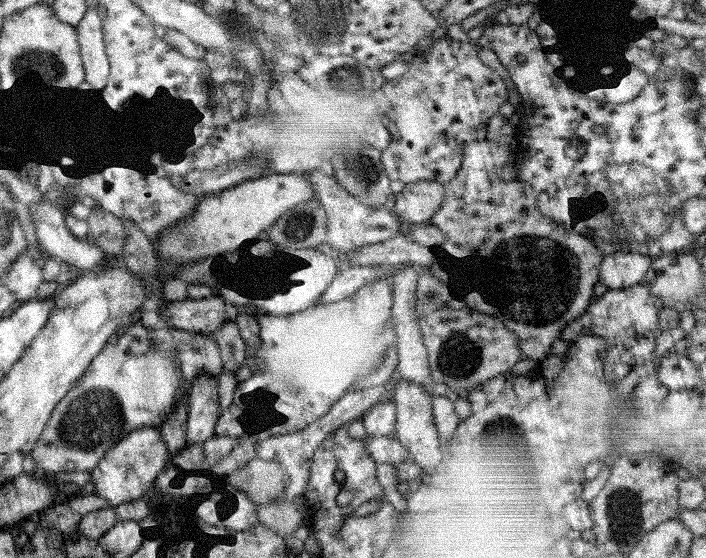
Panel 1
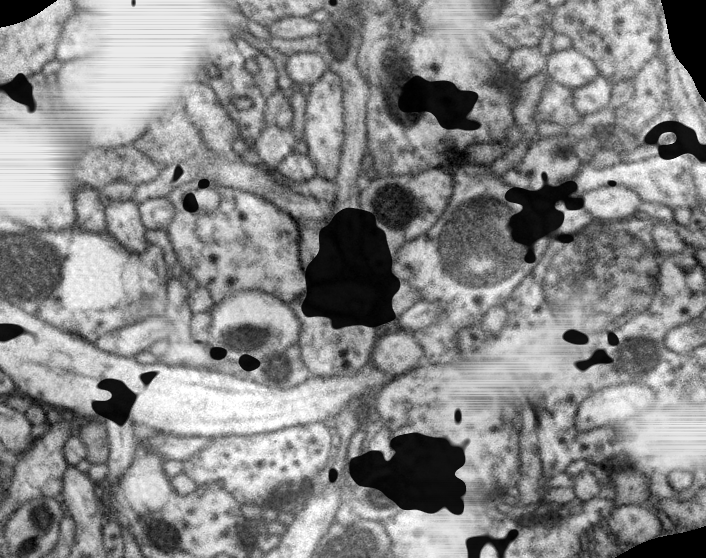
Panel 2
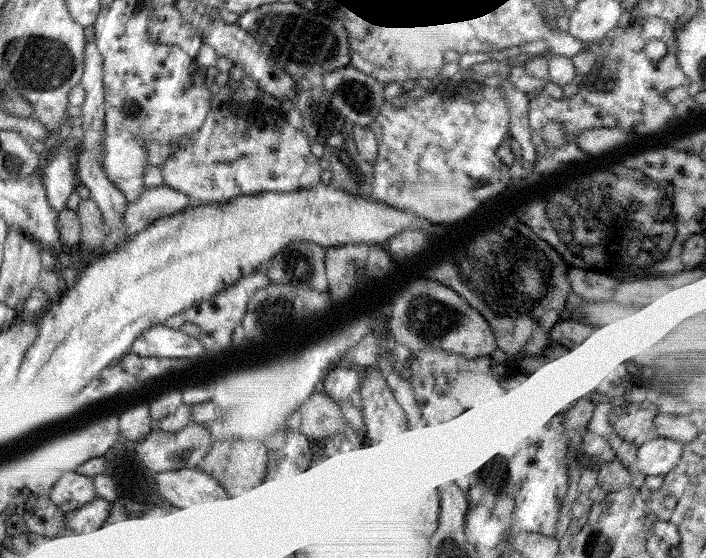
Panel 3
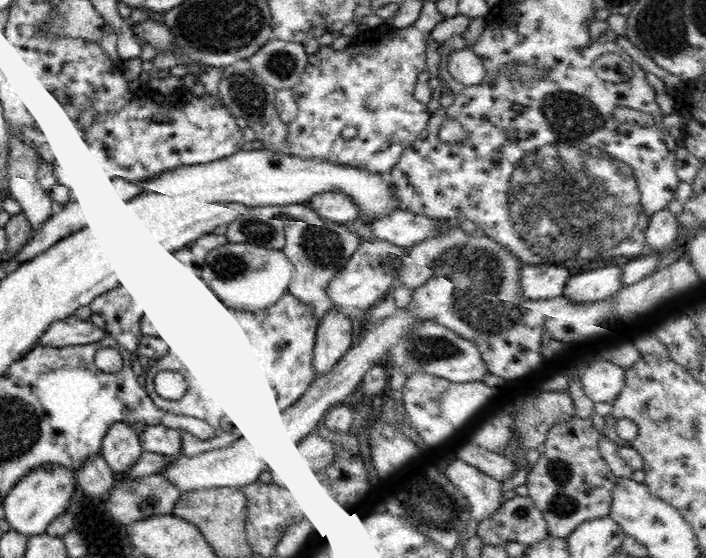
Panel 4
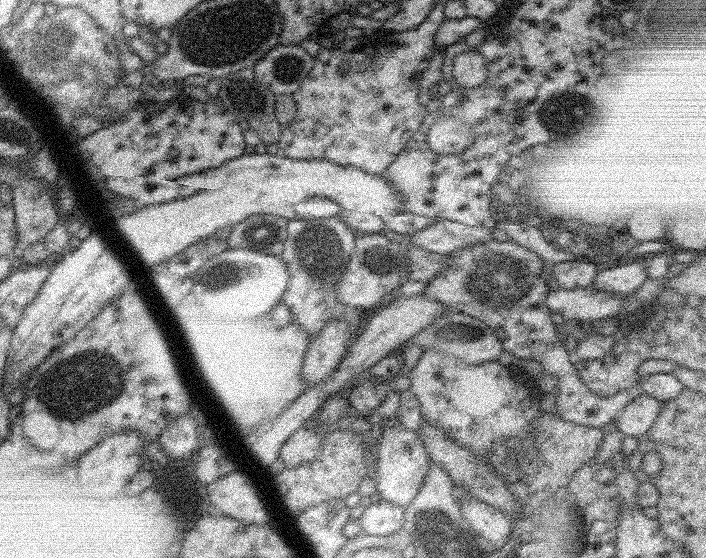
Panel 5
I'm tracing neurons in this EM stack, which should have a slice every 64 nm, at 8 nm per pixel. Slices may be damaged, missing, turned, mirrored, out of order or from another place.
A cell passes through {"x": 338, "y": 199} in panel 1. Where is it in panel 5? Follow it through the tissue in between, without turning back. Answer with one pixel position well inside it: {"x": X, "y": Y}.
{"x": 316, "y": 252}

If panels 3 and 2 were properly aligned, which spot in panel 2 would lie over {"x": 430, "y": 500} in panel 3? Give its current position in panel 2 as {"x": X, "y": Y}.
{"x": 337, "y": 103}

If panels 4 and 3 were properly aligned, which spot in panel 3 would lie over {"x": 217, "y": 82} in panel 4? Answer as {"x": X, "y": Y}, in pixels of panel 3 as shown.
{"x": 294, "y": 99}

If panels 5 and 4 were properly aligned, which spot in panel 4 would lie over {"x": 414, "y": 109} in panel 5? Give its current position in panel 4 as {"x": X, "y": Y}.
{"x": 416, "y": 105}

